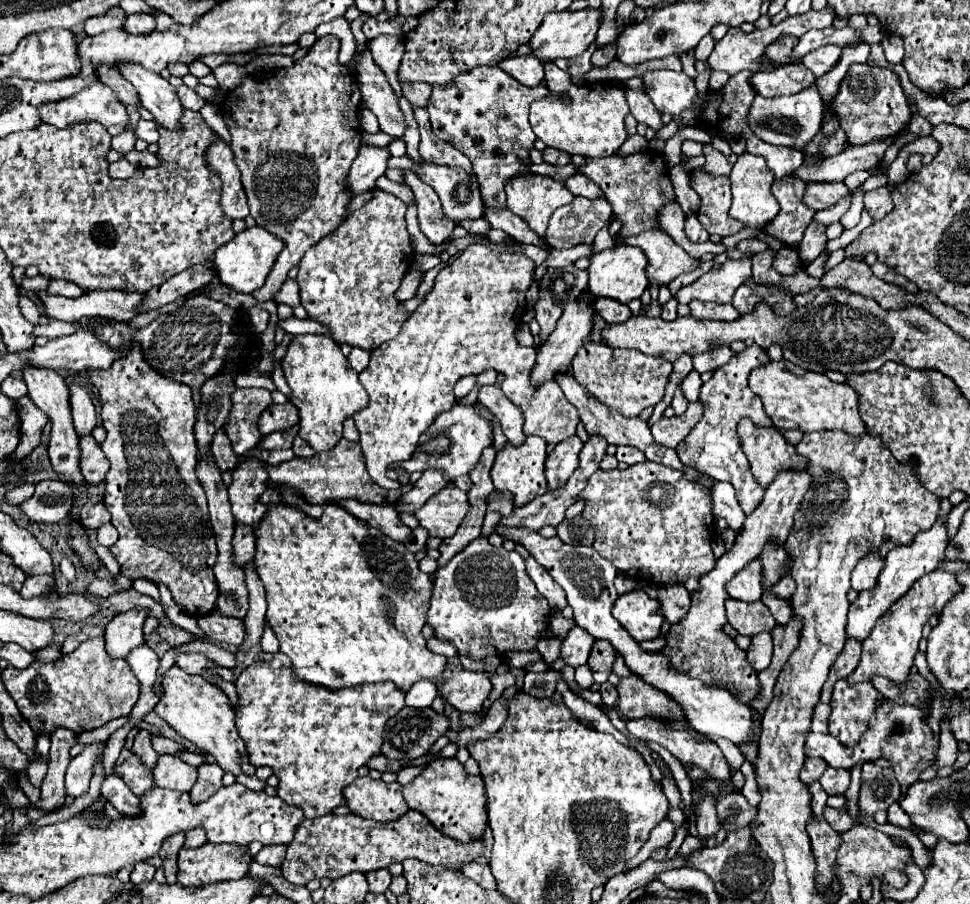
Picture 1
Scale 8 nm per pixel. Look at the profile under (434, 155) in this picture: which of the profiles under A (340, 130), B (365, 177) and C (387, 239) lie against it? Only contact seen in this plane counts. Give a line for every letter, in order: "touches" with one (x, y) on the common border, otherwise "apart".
A: apart
B: apart
C: apart

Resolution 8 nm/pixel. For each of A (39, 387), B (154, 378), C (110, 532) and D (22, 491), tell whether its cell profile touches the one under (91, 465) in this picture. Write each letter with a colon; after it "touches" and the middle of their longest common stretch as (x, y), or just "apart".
A: touches (79, 461)
B: touches (108, 461)
C: apart
D: apart

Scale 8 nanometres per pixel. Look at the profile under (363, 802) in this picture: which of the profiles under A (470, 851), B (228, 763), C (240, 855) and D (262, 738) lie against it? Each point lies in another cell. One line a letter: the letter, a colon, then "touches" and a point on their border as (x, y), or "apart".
A: touches (377, 819)
B: apart
C: apart
D: touches (345, 787)

